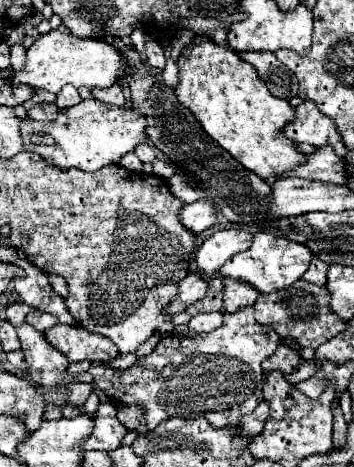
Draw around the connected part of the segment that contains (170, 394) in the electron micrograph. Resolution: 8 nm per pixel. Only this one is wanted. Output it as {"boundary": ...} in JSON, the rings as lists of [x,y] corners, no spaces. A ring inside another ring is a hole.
{"boundary":[[[244,307],[236,313],[222,313],[224,323],[214,329],[212,333],[188,337],[188,335],[164,335],[162,341],[156,345],[152,355],[138,359],[138,363],[124,371],[114,371],[104,365],[92,365],[90,375],[94,377],[94,383],[98,389],[110,395],[110,401],[116,405],[130,405],[140,403],[144,407],[146,427],[152,431],[160,421],[170,417],[204,417],[204,413],[232,413],[232,417],[244,417],[248,409],[256,409],[262,401],[262,385],[264,385],[264,373],[262,373],[262,361],[268,359],[276,347],[280,345],[280,337],[276,337],[276,331],[268,329],[268,325],[260,325],[254,319],[254,309]]]}

